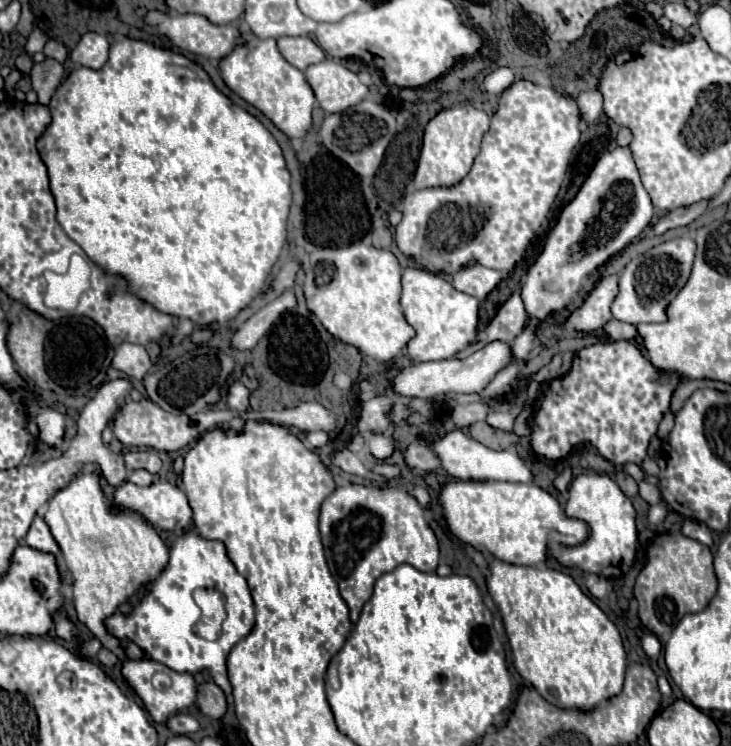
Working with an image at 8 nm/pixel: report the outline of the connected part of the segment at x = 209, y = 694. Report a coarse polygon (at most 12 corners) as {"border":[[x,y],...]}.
{"border":[[214,681],[198,685],[200,711],[212,719],[226,713],[224,691]]}

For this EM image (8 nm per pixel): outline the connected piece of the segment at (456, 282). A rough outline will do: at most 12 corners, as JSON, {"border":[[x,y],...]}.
{"border":[[484,265],[458,271],[452,285],[480,301],[502,281]]}

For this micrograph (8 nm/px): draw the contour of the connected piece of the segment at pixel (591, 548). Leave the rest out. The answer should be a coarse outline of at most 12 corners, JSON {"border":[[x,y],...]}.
{"border":[[600,473],[570,485],[564,513],[590,535],[556,561],[606,579],[636,555],[636,511]]}

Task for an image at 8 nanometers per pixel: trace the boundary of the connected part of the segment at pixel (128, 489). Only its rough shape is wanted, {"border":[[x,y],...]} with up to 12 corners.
{"border":[[126,481],[112,509],[138,513],[156,531],[192,521],[184,491],[170,481]]}

